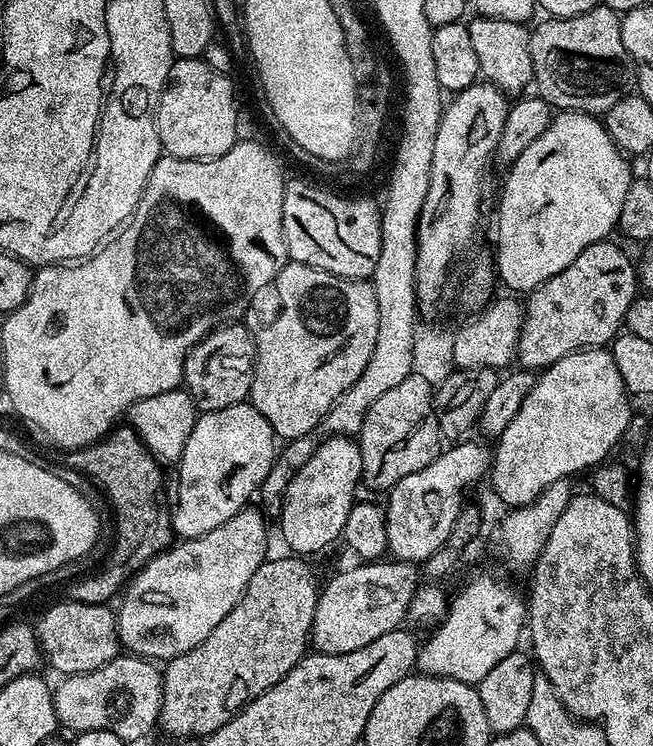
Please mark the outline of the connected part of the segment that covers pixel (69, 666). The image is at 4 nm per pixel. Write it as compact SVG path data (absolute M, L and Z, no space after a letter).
M73 598L67 600L65 604L46 609L40 616L40 624L35 625L43 659L54 671L60 672L61 677L98 670L122 652L116 613L107 603L83 604Z

